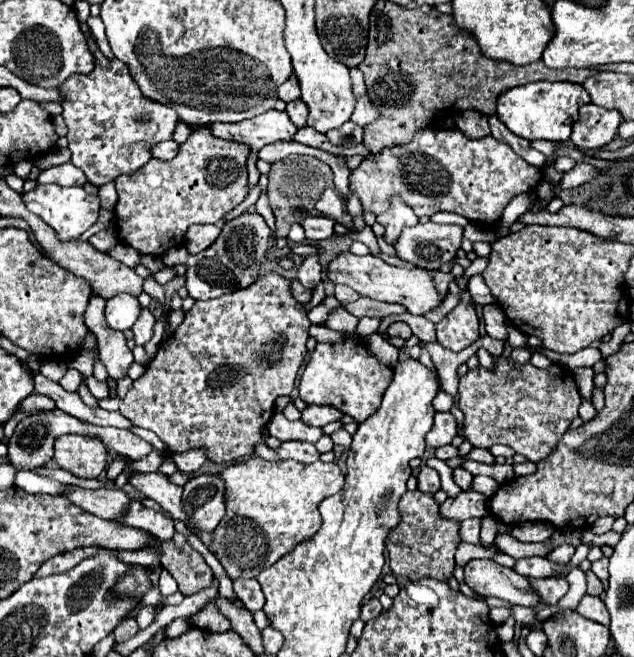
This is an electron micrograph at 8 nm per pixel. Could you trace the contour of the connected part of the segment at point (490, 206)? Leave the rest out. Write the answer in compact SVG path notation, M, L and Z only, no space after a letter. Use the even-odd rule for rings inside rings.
M420 128L410 142L368 154L358 168L350 170L350 190L358 196L364 210L374 214L386 212L390 200L398 196L408 202L416 216L448 210L462 214L470 222L492 226L500 220L508 202L516 194L534 190L542 176L540 168L530 166L494 136L472 140L458 128Z

